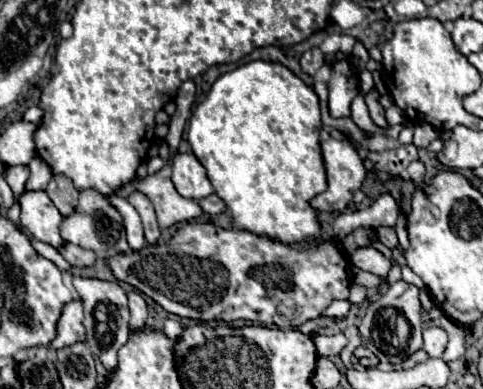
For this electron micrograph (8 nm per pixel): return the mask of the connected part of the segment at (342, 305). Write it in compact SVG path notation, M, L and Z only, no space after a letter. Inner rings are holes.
M335 300L325 312L323 312L323 318L327 318L327 316L347 316L349 314L349 308L351 308L351 304L347 302L347 300Z

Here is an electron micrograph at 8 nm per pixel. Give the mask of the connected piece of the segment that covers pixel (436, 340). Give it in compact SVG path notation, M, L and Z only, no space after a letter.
M439 326L435 328L425 328L423 330L423 340L425 340L425 352L431 358L441 358L445 346L447 346L447 332Z

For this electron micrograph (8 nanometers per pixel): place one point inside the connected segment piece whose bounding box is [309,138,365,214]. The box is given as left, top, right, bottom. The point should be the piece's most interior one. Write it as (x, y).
(344, 168)

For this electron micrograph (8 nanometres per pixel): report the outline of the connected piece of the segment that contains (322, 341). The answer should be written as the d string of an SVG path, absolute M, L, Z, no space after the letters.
M317 334L313 336L315 340L315 348L317 348L317 354L319 356L339 356L339 352L347 346L348 340L342 334L337 334L337 336L323 336L323 334Z

